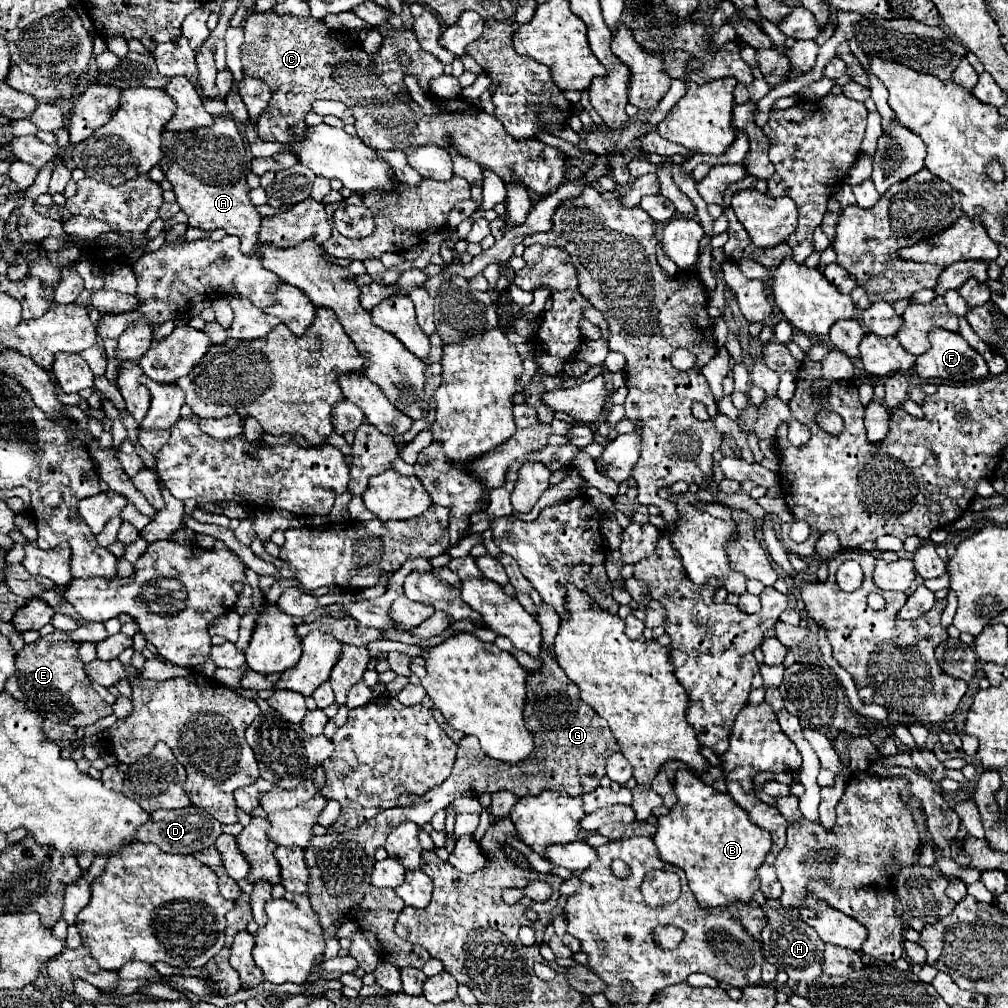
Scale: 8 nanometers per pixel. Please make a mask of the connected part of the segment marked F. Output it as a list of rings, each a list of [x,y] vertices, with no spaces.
[[[933,328],[929,332],[929,340],[931,340],[931,348],[925,354],[917,356],[917,362],[915,362],[915,372],[921,378],[941,378],[941,380],[949,380],[953,384],[969,384],[969,382],[989,376],[987,362],[983,360],[983,356],[977,350],[973,350],[965,342],[965,338],[961,334],[949,332],[943,328]]]

